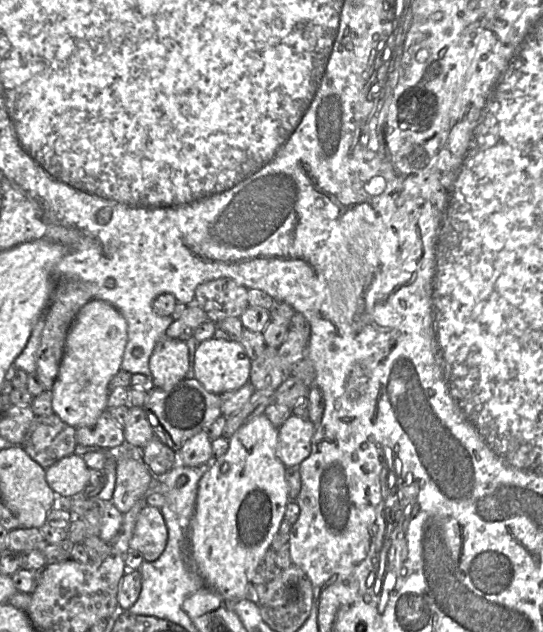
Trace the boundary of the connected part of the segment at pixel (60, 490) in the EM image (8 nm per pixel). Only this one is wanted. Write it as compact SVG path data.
M71 454L46 469L46 481L58 499L82 495L89 484L89 468L83 455Z

